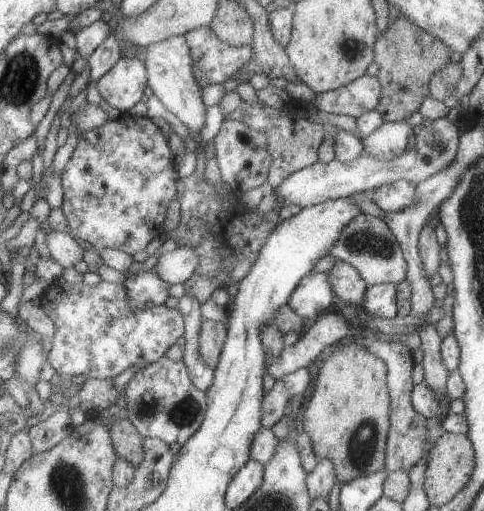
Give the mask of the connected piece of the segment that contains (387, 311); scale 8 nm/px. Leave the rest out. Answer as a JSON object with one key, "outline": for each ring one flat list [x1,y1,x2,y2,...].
{"outline":[[375,284,366,286,360,309,368,316,385,319,395,317,395,284]]}

